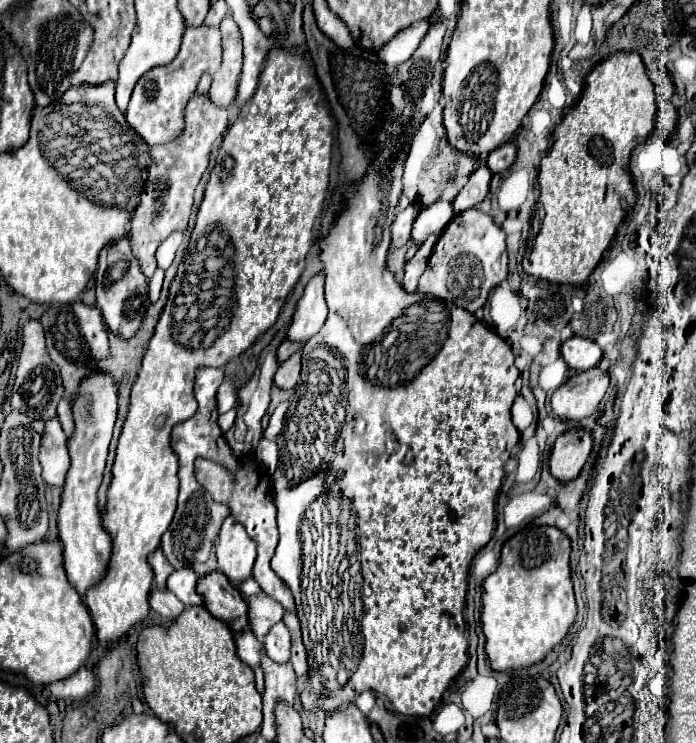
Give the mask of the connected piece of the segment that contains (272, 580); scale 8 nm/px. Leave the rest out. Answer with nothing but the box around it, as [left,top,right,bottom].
[196,457,294,609]

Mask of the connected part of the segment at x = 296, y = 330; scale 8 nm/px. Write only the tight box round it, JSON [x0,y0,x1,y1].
[286,273,328,339]

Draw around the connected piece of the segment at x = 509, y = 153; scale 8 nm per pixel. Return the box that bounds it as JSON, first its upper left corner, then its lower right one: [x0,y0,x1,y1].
[486,143,516,173]

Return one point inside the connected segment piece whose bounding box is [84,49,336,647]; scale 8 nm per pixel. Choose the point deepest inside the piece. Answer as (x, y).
(254, 228)

